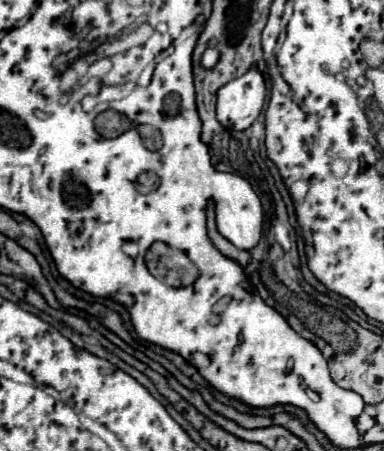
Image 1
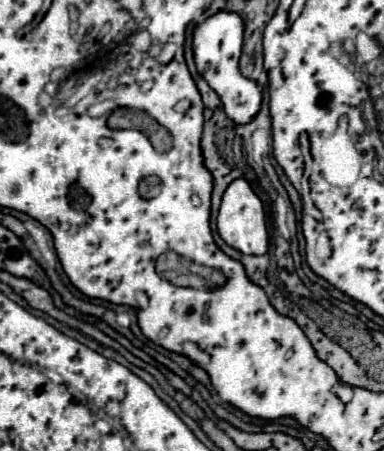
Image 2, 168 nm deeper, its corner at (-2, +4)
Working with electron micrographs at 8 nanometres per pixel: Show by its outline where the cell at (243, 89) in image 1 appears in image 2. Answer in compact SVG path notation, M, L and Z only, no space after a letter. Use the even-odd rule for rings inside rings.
M218 12L210 16L208 20L204 20L194 30L196 68L202 74L202 78L208 82L208 86L220 96L226 116L238 126L252 122L262 104L260 86L254 80L238 72L238 58L242 53L243 34L244 22L238 14L232 14L232 12Z

